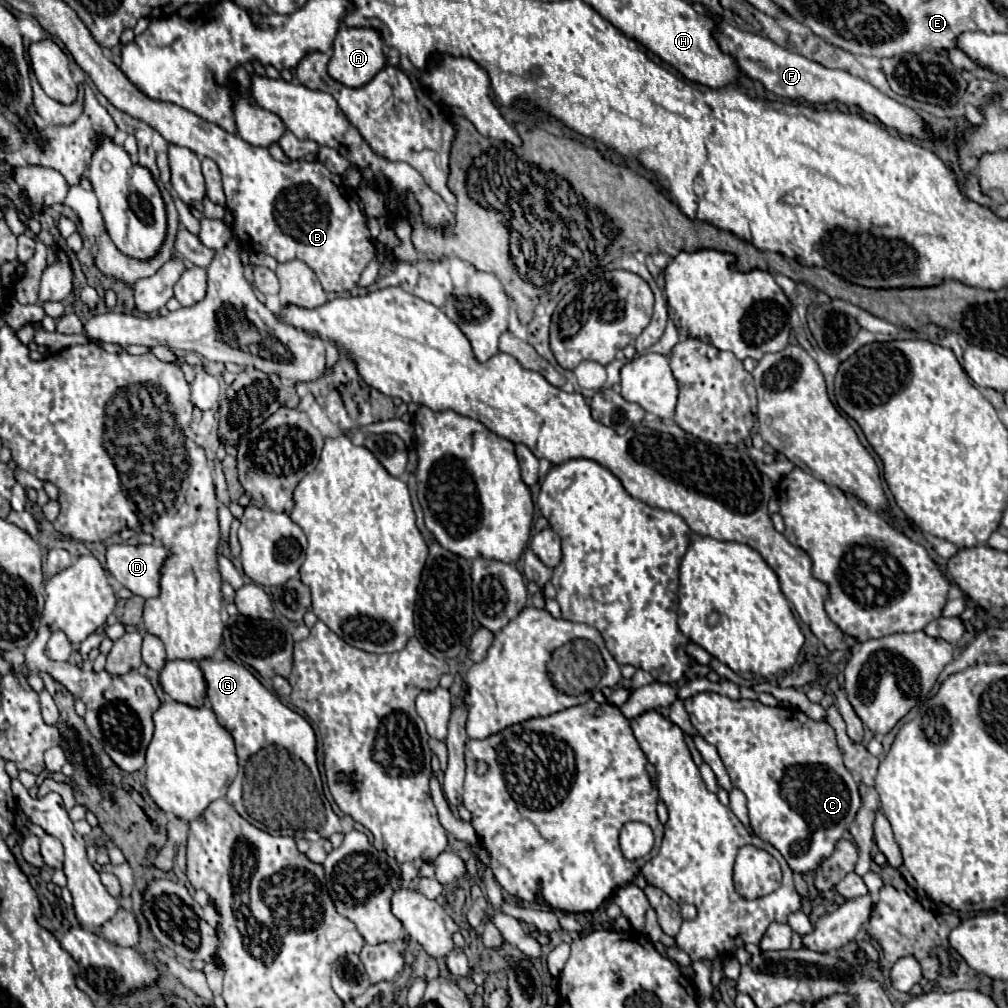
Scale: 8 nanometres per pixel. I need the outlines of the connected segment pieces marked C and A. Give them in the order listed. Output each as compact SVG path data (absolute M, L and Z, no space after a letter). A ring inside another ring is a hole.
M698 693L694 697L688 697L684 703L686 711L690 713L692 725L698 729L698 735L718 749L718 755L732 779L732 785L746 795L750 825L754 833L762 841L776 847L792 871L814 871L822 859L832 855L834 843L854 821L862 805L858 783L842 763L842 753L836 745L834 729L824 721L818 723L808 719L796 707L768 707L760 701L750 701L742 697L734 701L718 693ZM790 769L792 783L786 783Z
M342 27L334 39L328 73L346 87L360 87L368 83L386 65L386 55L382 47L384 41L380 31L368 27Z

